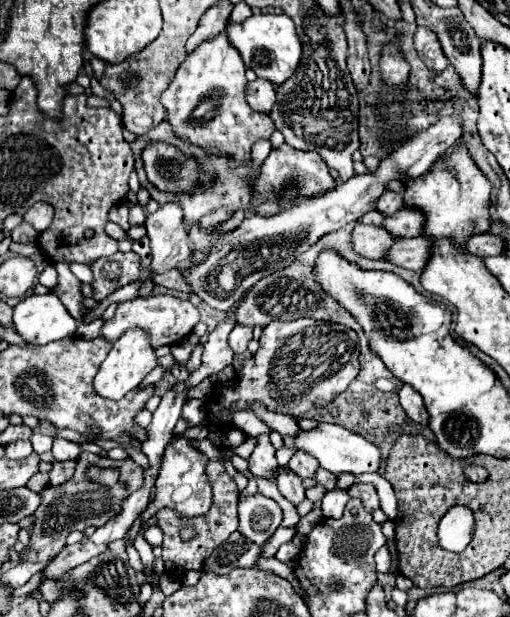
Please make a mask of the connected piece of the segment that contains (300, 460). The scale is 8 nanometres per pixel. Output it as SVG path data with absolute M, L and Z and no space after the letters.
M301 450L289 460L289 470L299 474L301 478L313 478L317 468L319 468L317 460L313 460L313 456L309 456L307 452L301 452Z

